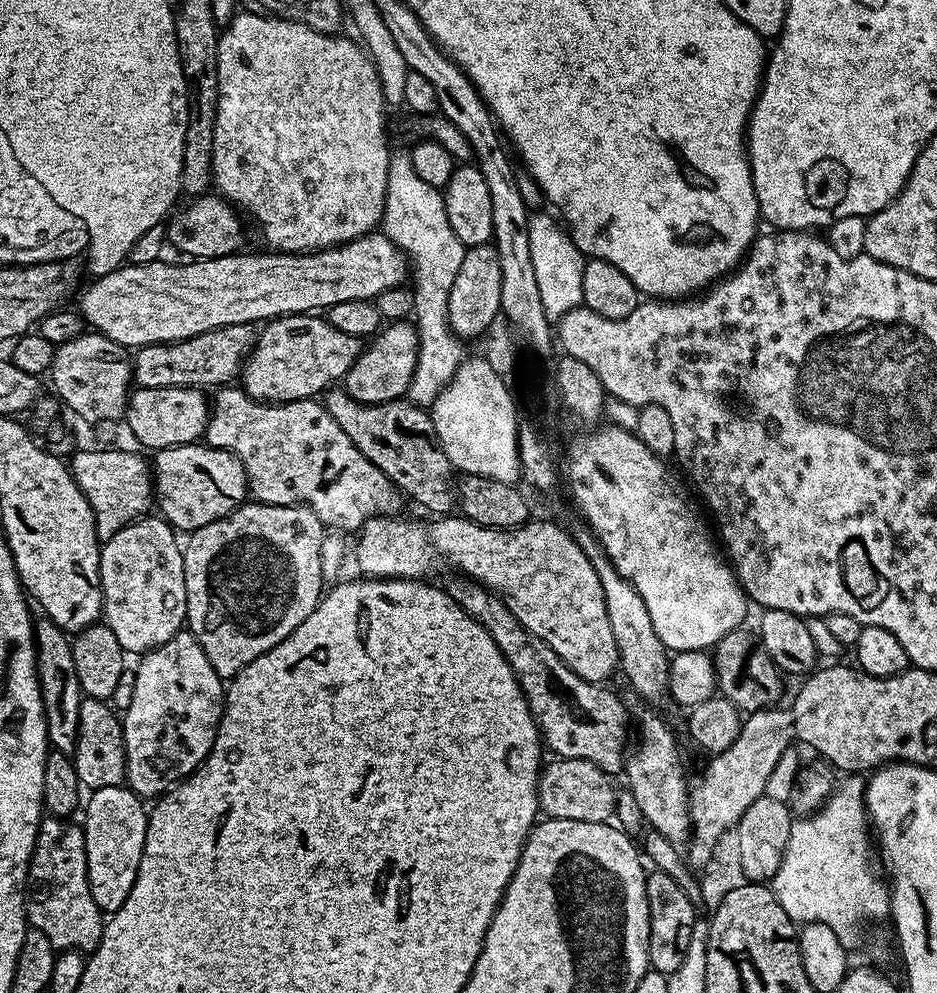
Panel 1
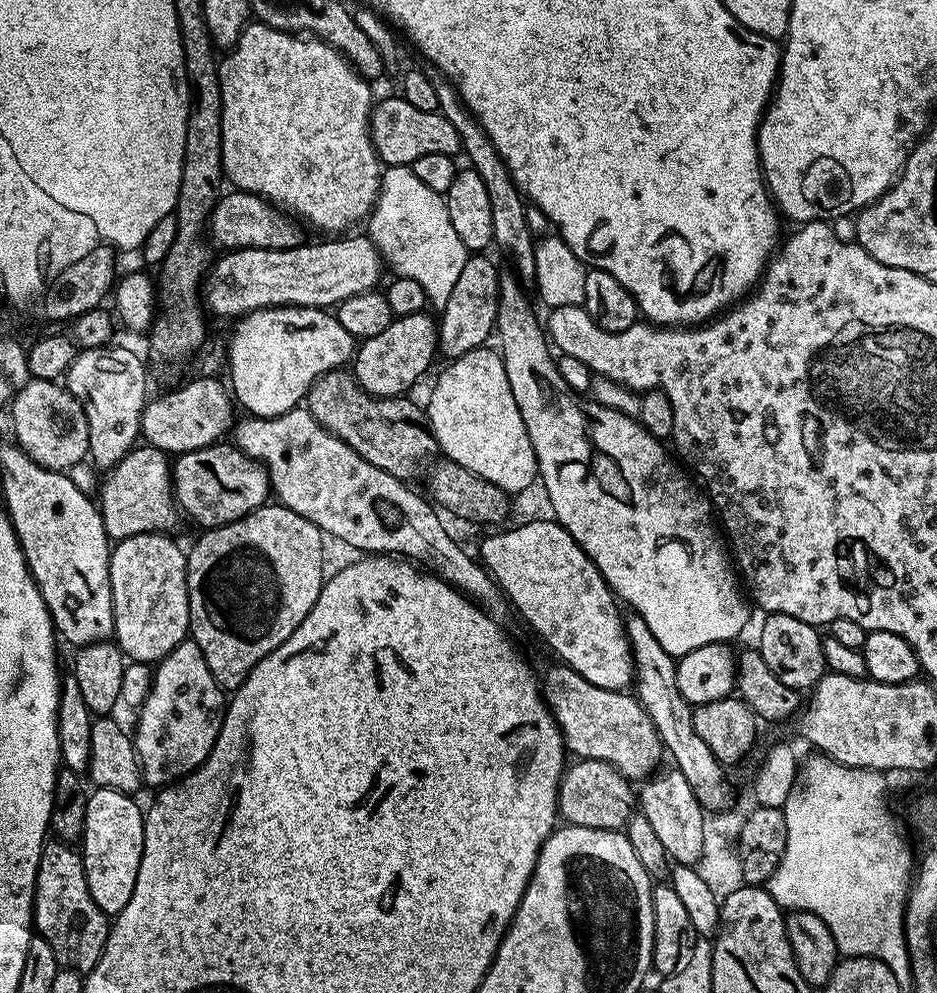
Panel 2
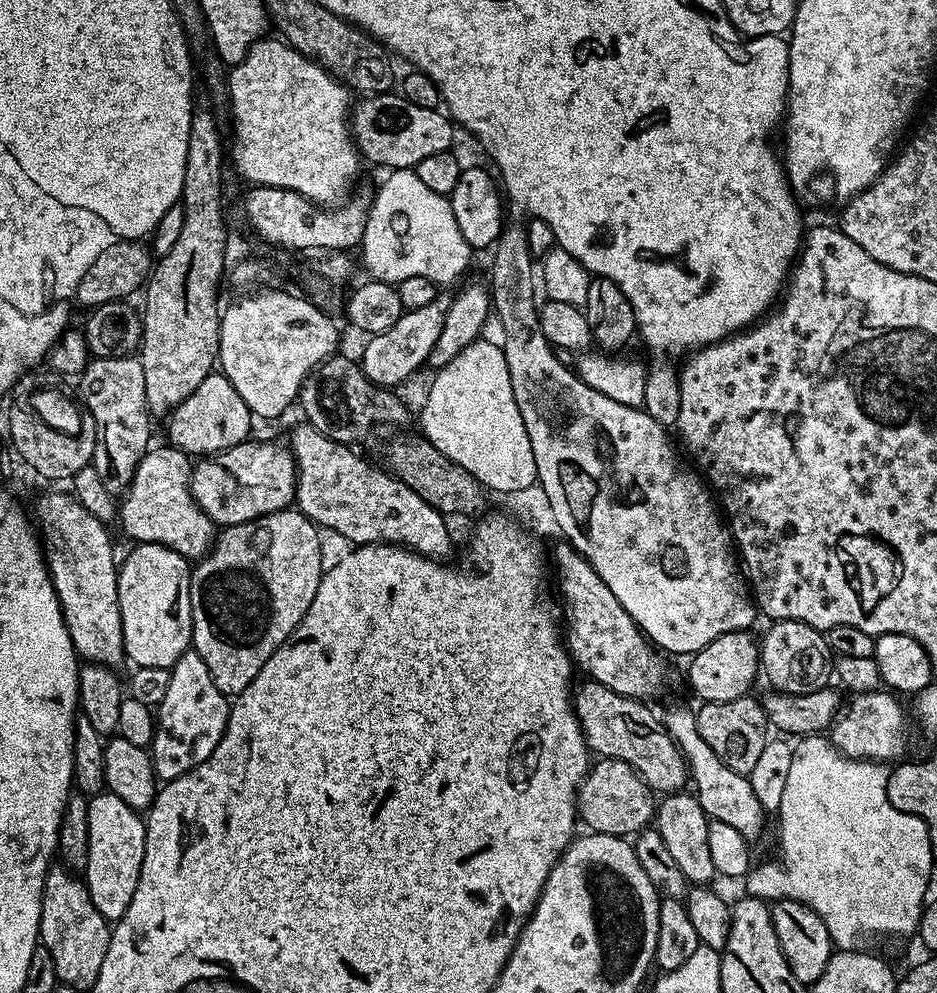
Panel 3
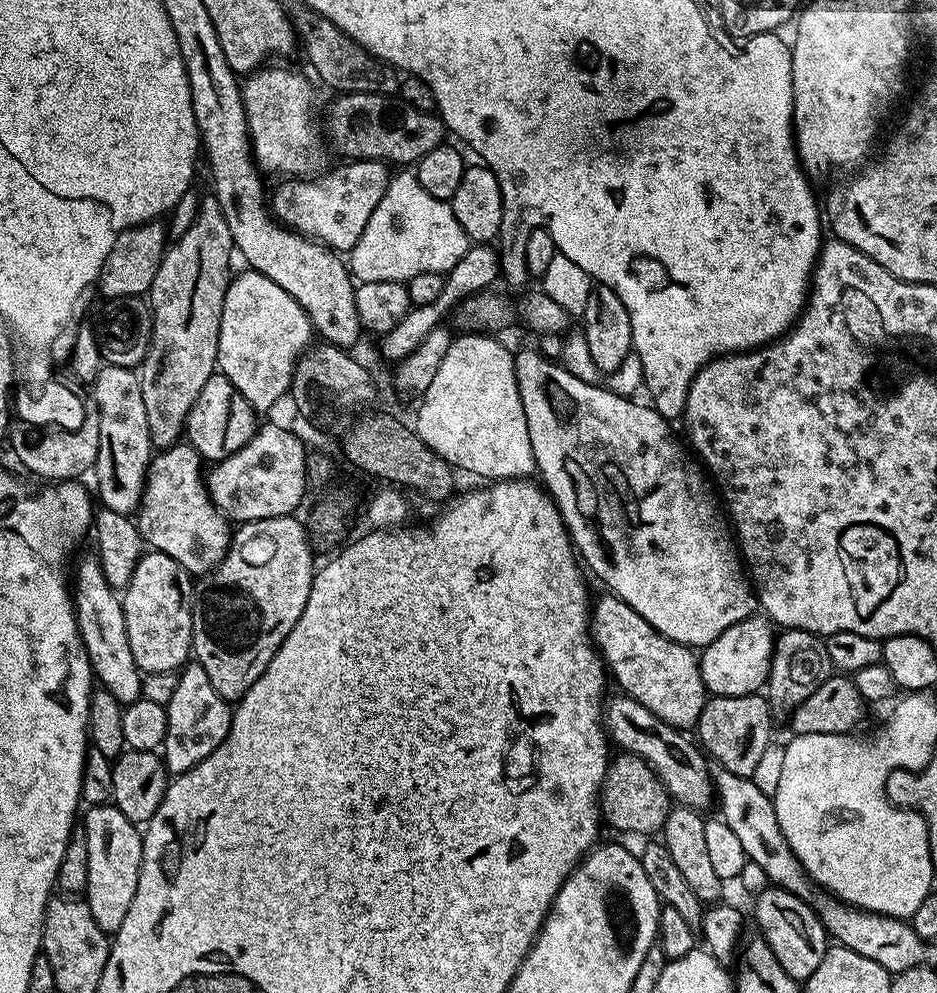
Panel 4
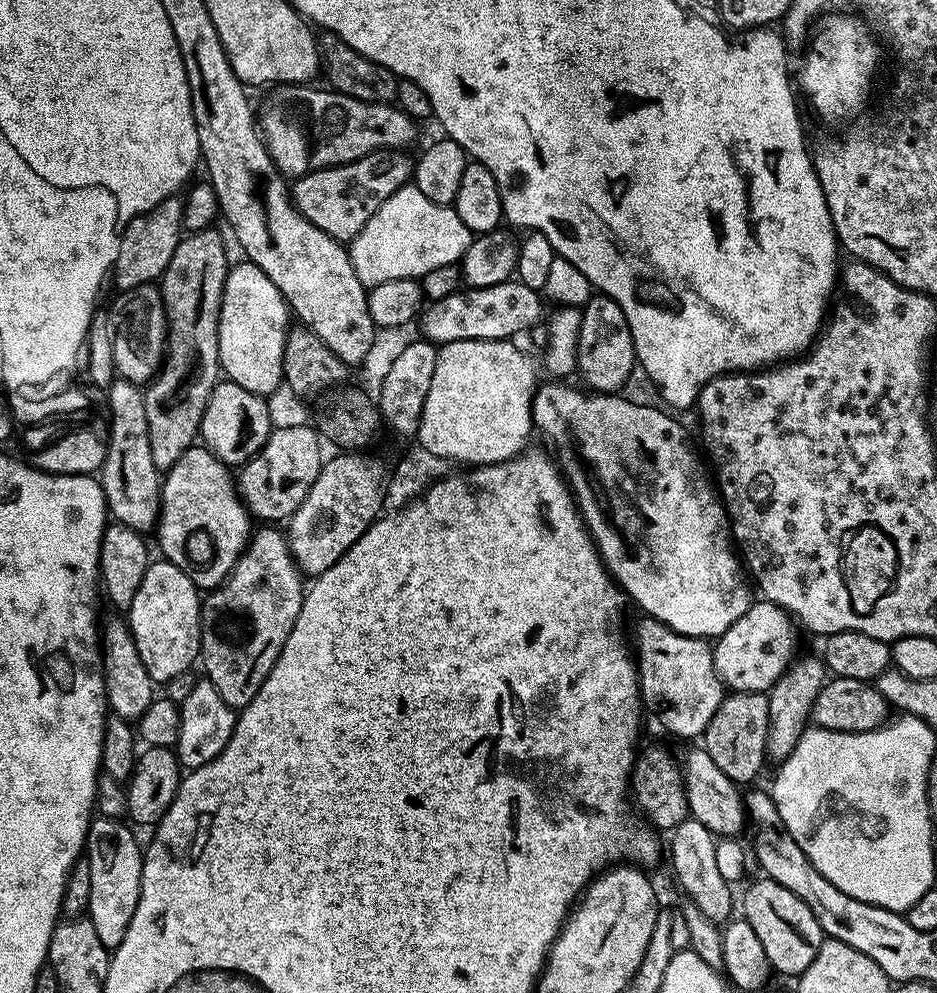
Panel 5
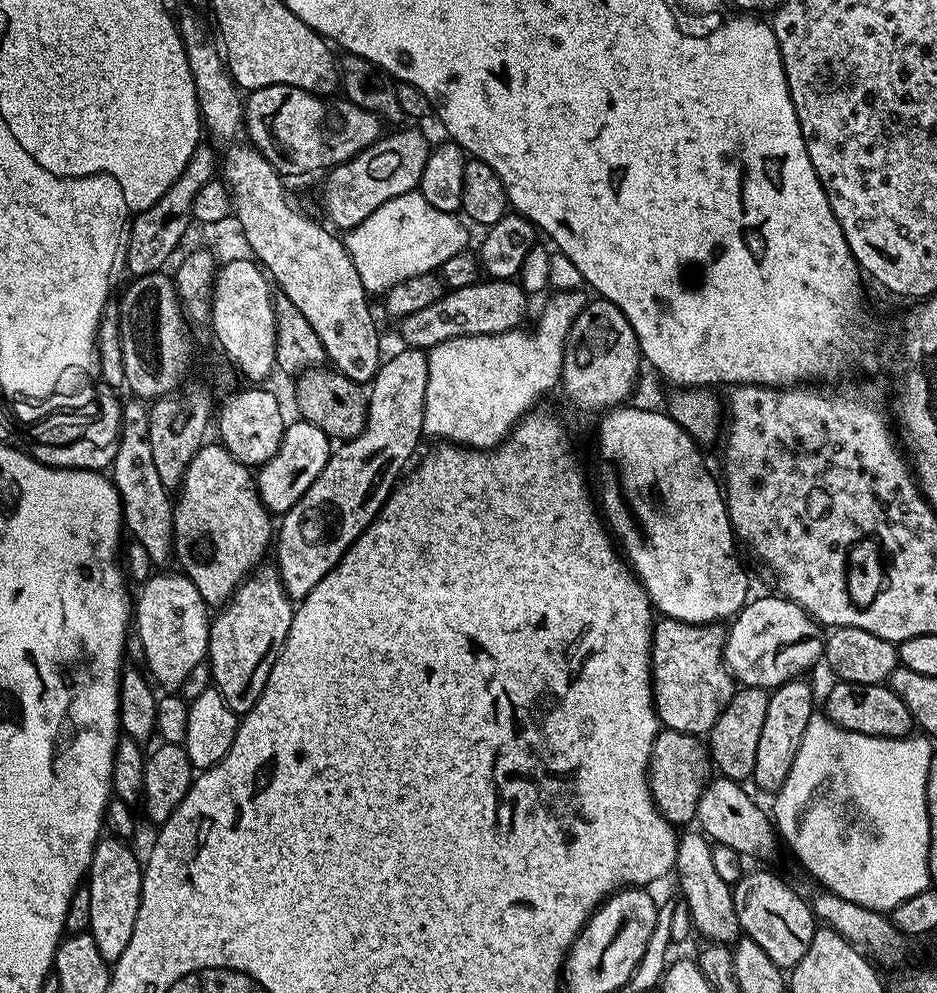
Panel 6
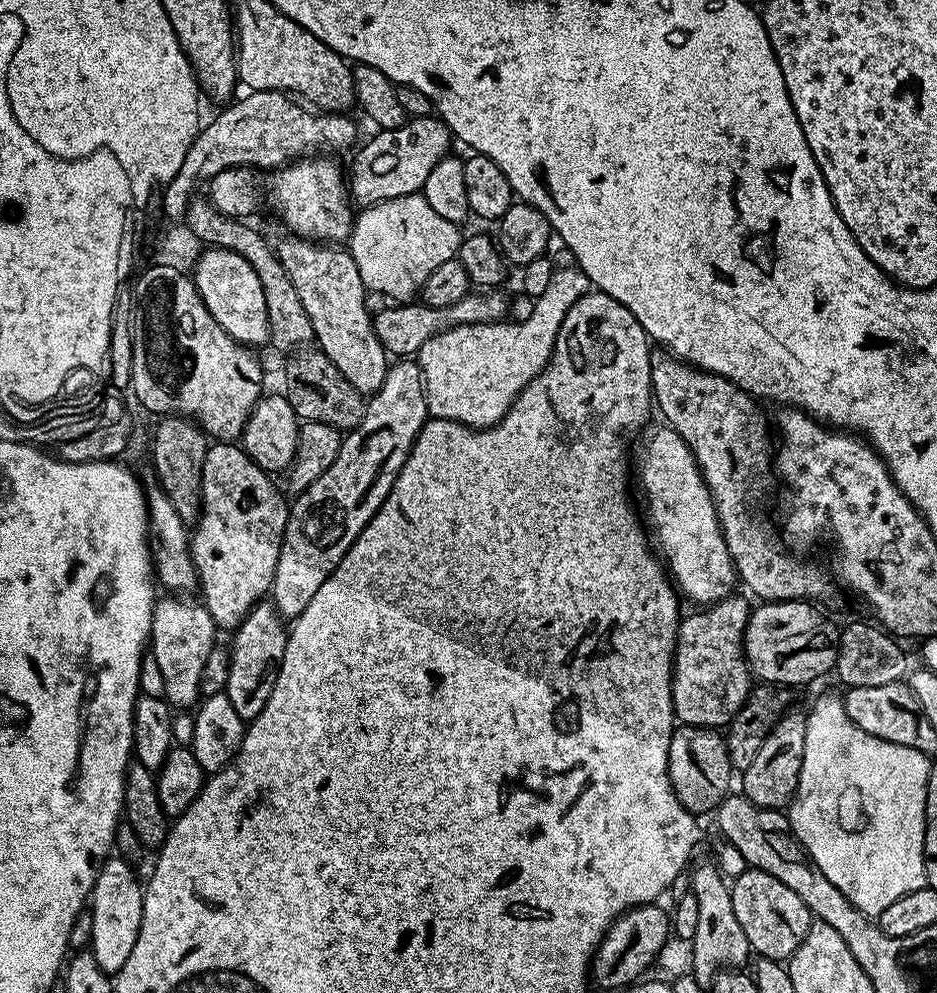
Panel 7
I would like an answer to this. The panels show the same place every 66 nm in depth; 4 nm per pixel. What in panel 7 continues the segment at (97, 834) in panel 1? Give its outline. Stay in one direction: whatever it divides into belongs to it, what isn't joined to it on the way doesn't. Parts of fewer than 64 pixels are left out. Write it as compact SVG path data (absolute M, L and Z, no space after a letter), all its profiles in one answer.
M109 858L100 867L96 884L92 887L90 911L93 916L93 936L90 951L98 966L102 966L102 970L109 974L120 972L122 966L126 966L126 958L130 958L134 942L138 942L138 930L142 926L144 888L142 880L136 877L136 871L123 858Z

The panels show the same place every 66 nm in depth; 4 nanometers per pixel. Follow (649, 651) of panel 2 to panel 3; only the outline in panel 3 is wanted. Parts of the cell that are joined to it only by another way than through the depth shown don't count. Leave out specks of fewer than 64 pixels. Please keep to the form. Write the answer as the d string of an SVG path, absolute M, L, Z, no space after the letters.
M676 704L668 713L663 713L662 719L664 729L668 731L670 738L674 738L680 753L688 763L690 784L705 814L713 820L734 826L734 829L738 830L738 833L742 834L748 842L758 839L764 832L766 811L762 803L758 802L748 776L745 773L730 770L730 766L726 766L726 762L722 762L722 758L718 758L718 754L714 754L714 750L706 746L702 734L698 734L696 714L691 707L688 709L684 704Z

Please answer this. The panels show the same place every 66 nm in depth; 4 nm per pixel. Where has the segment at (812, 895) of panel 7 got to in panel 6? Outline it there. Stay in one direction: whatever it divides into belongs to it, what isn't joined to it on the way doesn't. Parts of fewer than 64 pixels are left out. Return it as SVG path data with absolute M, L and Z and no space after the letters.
M712 778L708 781L708 787L704 789L702 798L698 802L698 810L696 811L696 820L698 821L699 831L708 837L709 841L721 844L722 846L730 846L744 858L749 856L757 856L760 860L768 860L776 852L776 840L778 844L778 833L774 827L774 821L767 811L764 812L748 797L748 792L744 789L743 783L726 780L723 778Z

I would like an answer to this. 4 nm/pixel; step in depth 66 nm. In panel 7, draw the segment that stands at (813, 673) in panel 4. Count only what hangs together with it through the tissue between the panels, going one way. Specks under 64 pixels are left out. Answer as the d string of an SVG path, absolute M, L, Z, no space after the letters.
M789 711L780 717L771 732L762 742L758 754L754 754L754 762L743 769L744 788L742 794L754 806L759 808L787 809L796 794L798 778L802 770L802 754L806 746L806 719L796 712Z

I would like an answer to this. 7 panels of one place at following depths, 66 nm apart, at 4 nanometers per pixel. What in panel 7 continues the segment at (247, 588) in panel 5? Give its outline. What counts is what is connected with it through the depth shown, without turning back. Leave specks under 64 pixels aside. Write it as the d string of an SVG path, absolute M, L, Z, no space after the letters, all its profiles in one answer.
M261 602L249 609L244 621L231 633L228 679L224 691L228 693L234 710L246 722L250 722L258 714L262 714L262 706L266 706L266 698L270 698L270 690L276 681L276 672L280 669L284 647L288 641L285 621L271 603Z

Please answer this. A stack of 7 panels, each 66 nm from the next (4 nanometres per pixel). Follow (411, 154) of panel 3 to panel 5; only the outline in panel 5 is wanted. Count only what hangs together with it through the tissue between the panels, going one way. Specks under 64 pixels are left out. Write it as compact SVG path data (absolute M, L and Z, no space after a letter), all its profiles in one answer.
M281 84L273 87L272 92L258 108L258 127L270 158L281 174L288 178L299 178L317 168L332 168L336 164L349 164L371 152L383 148L393 150L411 149L416 140L417 121L409 118L395 103L379 104L362 102L350 98L341 92L334 92L327 87L301 86L299 84Z

